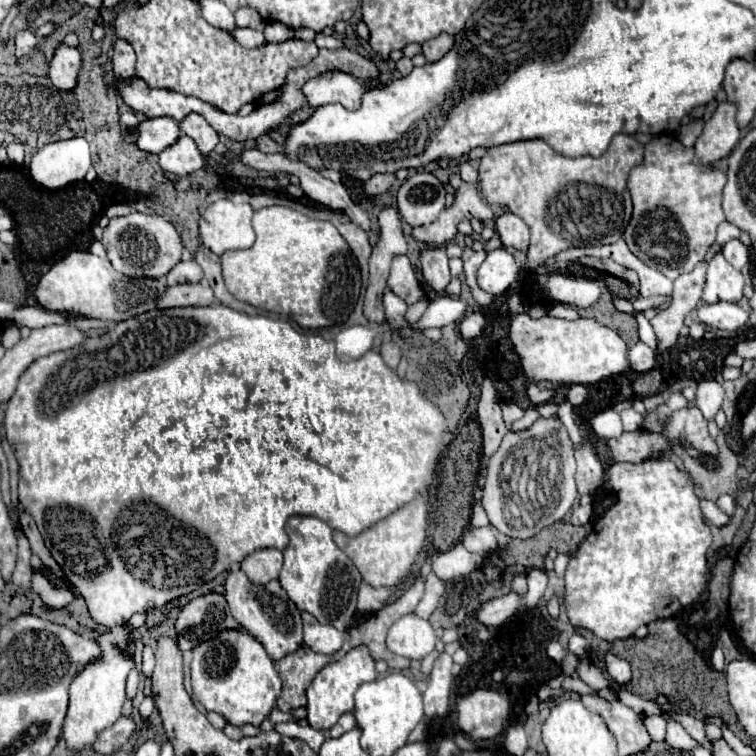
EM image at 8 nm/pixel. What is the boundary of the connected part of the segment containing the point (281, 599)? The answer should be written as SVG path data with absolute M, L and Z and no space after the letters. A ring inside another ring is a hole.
M233 568L233 570L229 570L229 576L225 580L225 598L231 608L233 618L253 638L257 638L265 646L267 654L273 660L279 660L279 658L295 652L295 648L301 646L301 642L303 642L301 612L289 600L289 596L283 592L279 580L271 580L269 584L263 584L263 586L253 584L251 580L247 580L247 576L239 568Z

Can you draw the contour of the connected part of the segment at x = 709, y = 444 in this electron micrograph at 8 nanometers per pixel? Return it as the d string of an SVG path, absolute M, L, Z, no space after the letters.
M697 406L681 408L663 424L661 432L671 444L691 446L701 454L717 456L717 442L707 432L707 420Z

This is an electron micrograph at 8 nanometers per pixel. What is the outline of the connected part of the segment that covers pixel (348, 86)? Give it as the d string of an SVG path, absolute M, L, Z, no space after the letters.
M327 72L309 80L303 86L303 94L307 96L313 108L327 104L341 104L347 110L357 110L361 104L361 96L365 86L351 74L345 72Z

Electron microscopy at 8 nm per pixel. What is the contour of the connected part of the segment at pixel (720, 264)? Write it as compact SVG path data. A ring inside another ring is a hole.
M715 254L709 262L707 270L707 284L703 290L705 304L717 302L739 302L743 298L743 274L735 270L723 254Z

